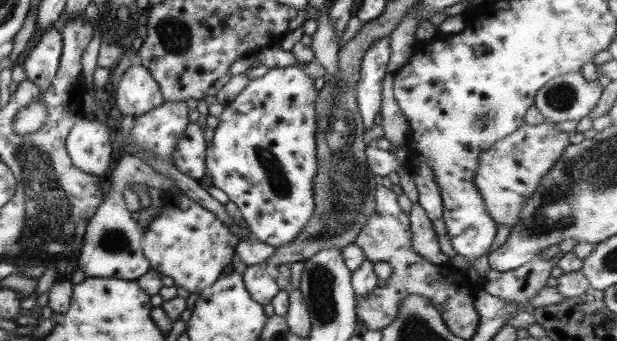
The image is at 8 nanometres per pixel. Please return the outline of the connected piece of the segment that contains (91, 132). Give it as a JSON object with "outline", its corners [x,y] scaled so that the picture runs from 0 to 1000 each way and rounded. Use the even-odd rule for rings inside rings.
{"outline":[[[135,340],[120,361],[107,396],[107,446],[122,490],[135,507],[172,522],[180,428],[175,372],[151,340]]]}

